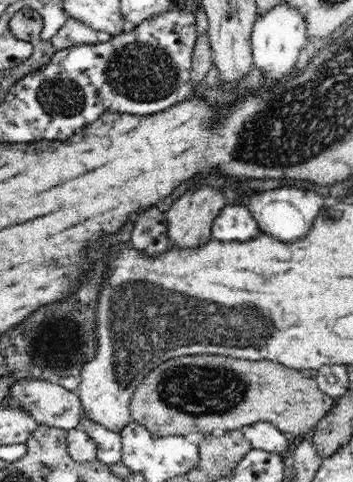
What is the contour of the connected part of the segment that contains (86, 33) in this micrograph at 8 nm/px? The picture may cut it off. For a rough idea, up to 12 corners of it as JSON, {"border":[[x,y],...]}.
{"border":[[68,17],[50,39],[56,51],[94,45],[104,39],[97,30]]}

